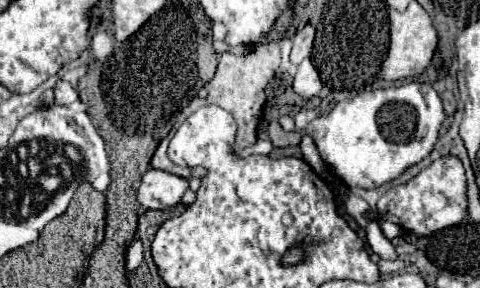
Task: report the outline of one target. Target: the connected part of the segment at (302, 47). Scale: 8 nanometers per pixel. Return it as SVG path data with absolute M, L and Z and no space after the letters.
M307 23L301 31L297 31L297 35L293 39L293 51L291 51L291 61L295 65L299 65L305 57L311 55L313 37L315 37L315 27L311 23Z

